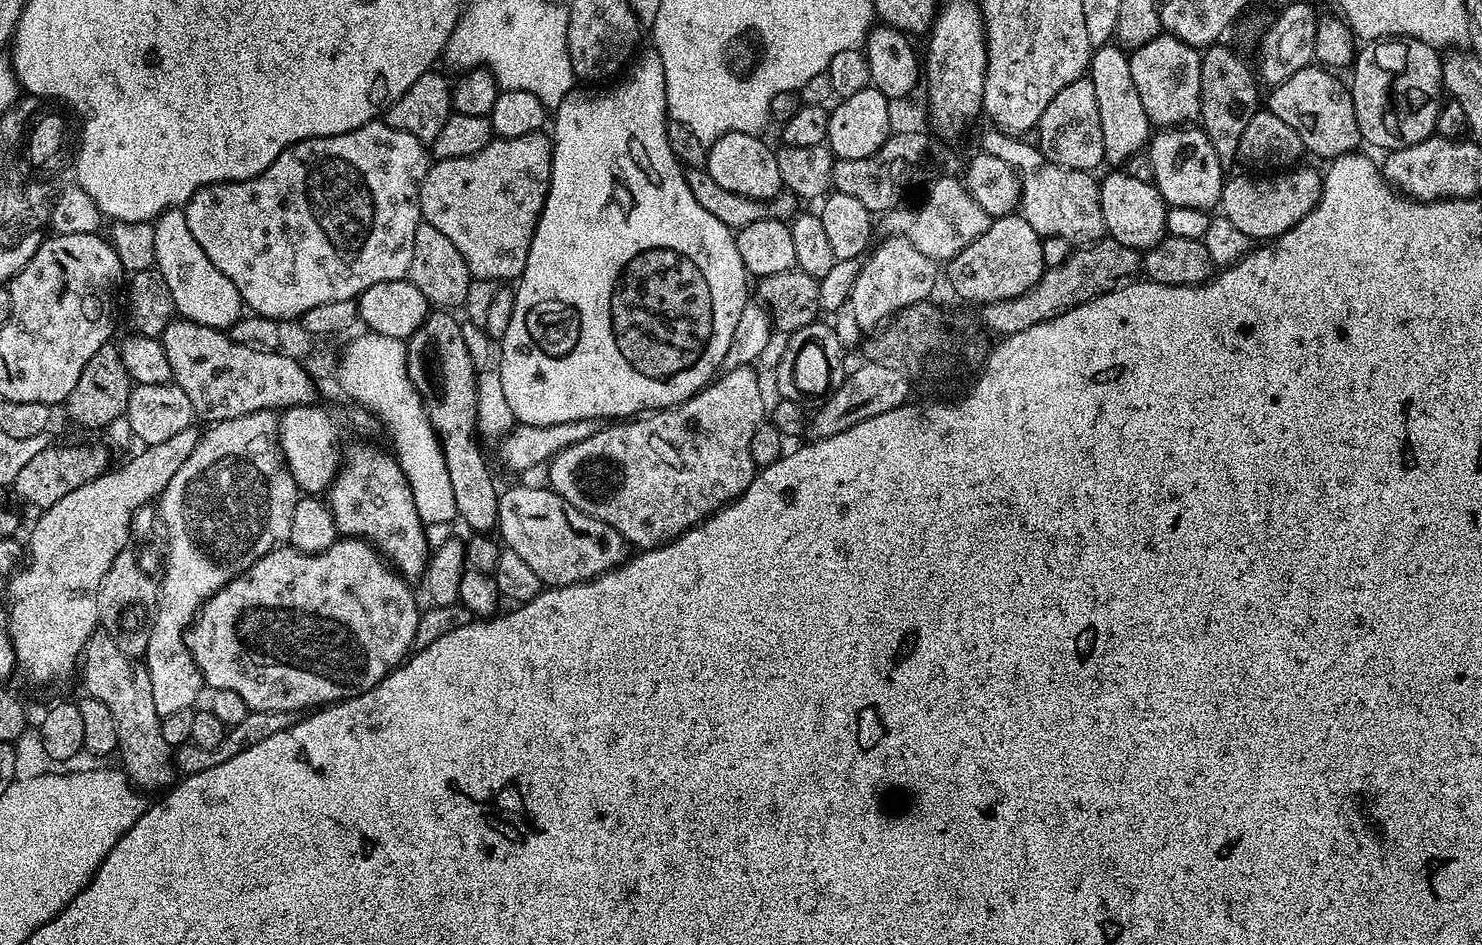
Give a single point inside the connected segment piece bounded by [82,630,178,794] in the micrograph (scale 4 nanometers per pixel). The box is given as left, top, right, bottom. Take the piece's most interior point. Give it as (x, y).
(122, 683)

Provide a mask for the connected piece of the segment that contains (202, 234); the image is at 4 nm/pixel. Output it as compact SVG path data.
M373 122L358 130L350 130L346 134L319 136L292 144L262 174L249 180L227 180L225 184L207 184L198 189L183 205L186 226L190 226L190 234L194 234L198 246L202 246L210 262L226 274L234 286L238 288L243 303L249 313L265 316L277 322L303 318L306 310L314 310L314 306L322 306L322 302L342 302L356 300L370 286L387 280L405 279L410 270L410 258L414 258L414 230L422 222L420 215L420 187L430 167L430 152L425 144L418 142L414 134L406 134L406 130L394 130L394 126L383 122Z

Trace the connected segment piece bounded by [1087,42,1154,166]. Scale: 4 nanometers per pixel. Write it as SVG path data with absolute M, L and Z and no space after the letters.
M1119 43L1101 44L1093 51L1087 75L1094 82L1094 94L1098 94L1098 118L1102 118L1102 146L1104 159L1112 166L1123 166L1135 152L1145 151L1153 131L1142 98L1134 86L1130 74L1129 53Z

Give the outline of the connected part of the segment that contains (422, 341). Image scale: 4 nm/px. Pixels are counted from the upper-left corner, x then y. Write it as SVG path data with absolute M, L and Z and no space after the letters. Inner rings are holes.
M448 310L429 311L428 317L414 330L406 343L408 346L408 376L413 386L420 391L420 398L424 401L424 409L430 418L432 428L440 439L440 449L446 462L446 470L450 474L450 486L454 486L454 506L459 519L465 520L476 534L488 534L496 528L498 518L498 502L500 492L492 481L492 472L476 445L478 429L476 426L476 382L478 371L470 360L470 353L466 350L465 339L462 336L461 321L455 320L453 313Z

